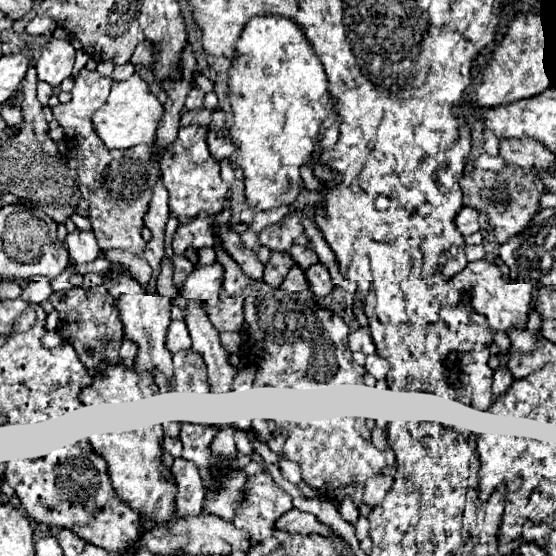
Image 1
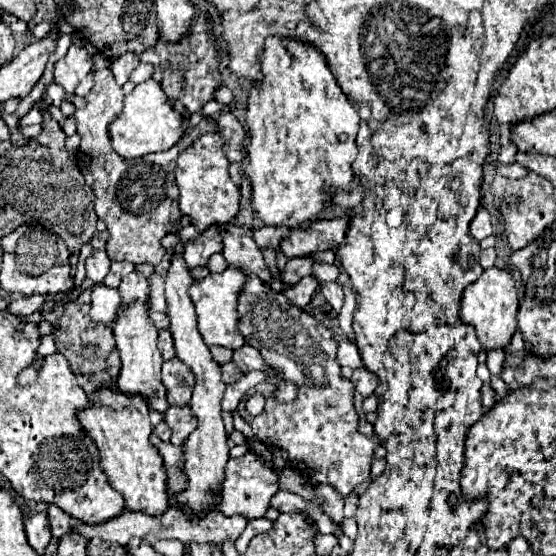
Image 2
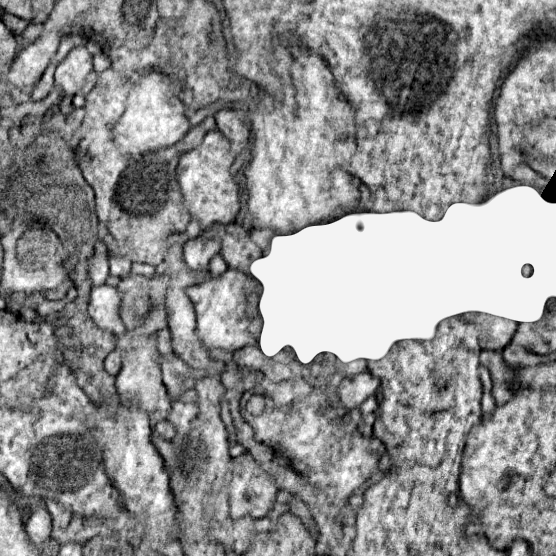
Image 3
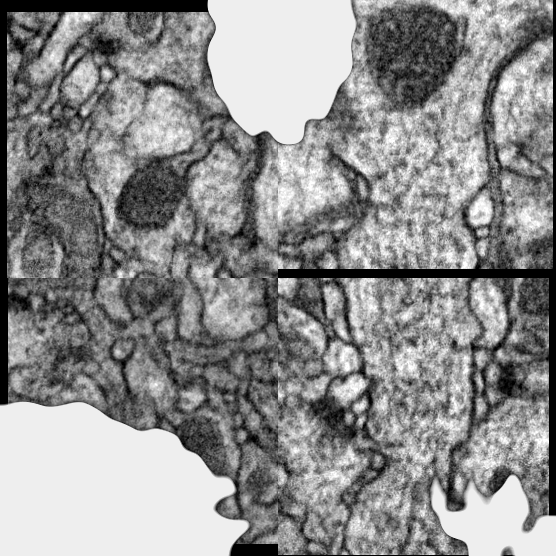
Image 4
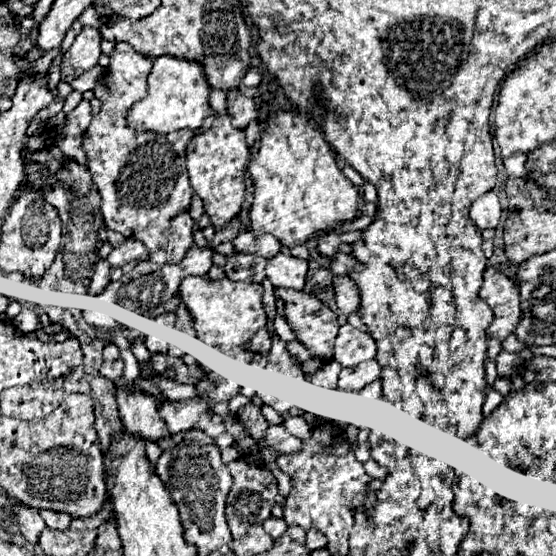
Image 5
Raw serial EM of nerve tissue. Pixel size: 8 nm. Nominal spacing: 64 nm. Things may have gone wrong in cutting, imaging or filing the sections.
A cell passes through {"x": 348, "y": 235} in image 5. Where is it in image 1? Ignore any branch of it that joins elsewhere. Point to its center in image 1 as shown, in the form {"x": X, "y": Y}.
{"x": 276, "y": 270}

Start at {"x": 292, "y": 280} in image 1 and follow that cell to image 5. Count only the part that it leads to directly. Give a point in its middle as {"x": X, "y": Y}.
{"x": 287, "y": 273}

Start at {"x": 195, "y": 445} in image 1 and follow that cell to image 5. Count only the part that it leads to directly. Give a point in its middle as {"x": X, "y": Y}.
{"x": 180, "y": 419}

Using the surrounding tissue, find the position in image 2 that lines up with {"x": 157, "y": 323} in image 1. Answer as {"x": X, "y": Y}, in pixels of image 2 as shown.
{"x": 145, "y": 333}

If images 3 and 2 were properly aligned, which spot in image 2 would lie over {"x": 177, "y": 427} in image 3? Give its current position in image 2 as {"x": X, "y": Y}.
{"x": 177, "y": 427}

